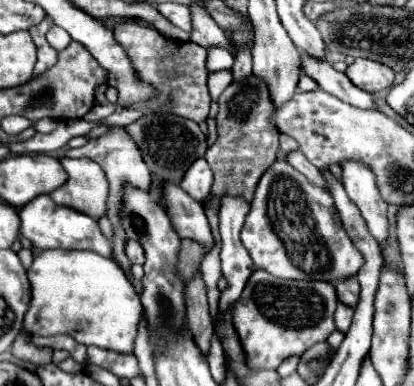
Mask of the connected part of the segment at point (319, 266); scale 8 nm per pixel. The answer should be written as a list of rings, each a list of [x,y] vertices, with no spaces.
[[[276,160],[260,178],[240,240],[256,268],[288,280],[326,280],[356,276],[362,254],[352,246],[328,192],[312,186],[286,160]]]

